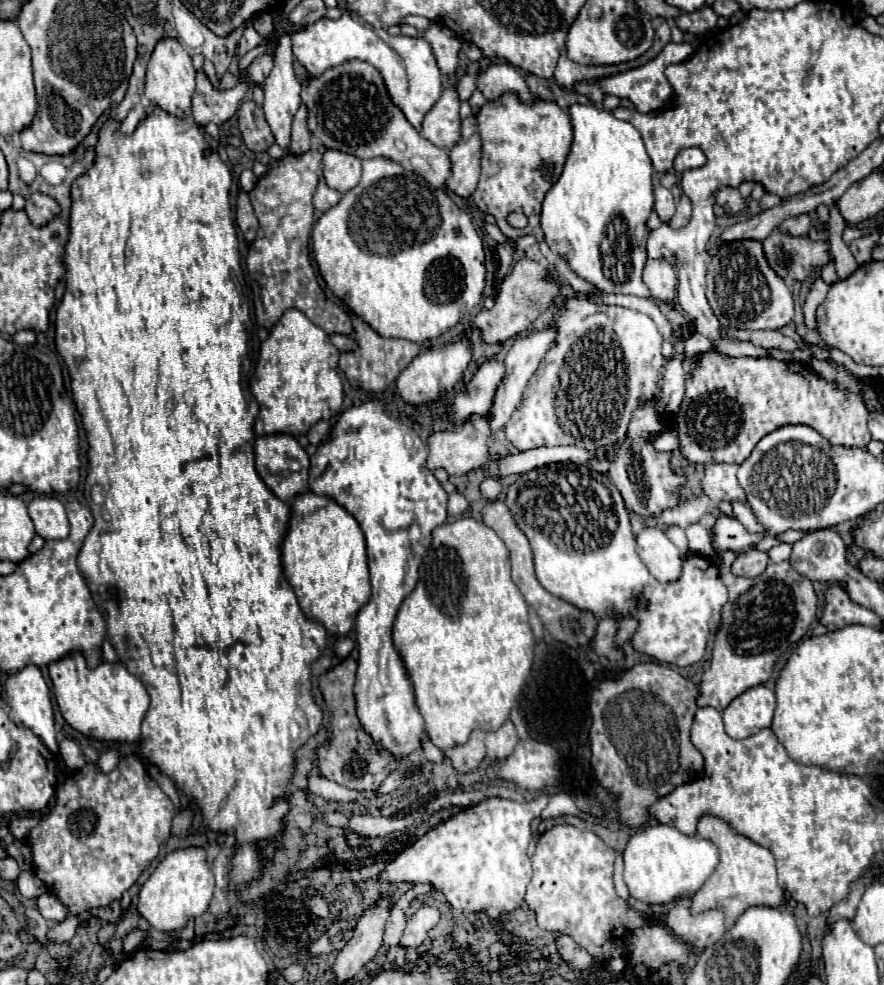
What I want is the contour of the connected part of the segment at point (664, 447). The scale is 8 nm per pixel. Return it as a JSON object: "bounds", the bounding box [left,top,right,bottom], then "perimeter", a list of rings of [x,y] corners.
{"bounds":[653,431,677,453],"perimeter":[[[665,431],[663,435],[659,435],[653,443],[655,451],[667,453],[667,451],[675,451],[677,449],[677,431]]]}

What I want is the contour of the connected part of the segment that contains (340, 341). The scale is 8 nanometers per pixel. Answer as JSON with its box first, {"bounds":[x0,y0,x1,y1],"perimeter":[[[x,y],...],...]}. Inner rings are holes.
{"bounds":[331,335,357,351],"perimeter":[[[331,335],[331,341],[339,351],[355,351],[357,349],[355,341],[351,337],[347,337],[347,335]]]}

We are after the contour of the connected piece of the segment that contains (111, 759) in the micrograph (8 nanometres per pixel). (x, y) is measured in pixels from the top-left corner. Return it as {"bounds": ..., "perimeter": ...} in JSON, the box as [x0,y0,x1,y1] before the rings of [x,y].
{"bounds":[97,751,119,773],"perimeter":[[[111,751],[111,753],[105,753],[97,759],[97,769],[103,773],[111,773],[117,767],[117,763],[119,763],[119,755],[115,751]]]}

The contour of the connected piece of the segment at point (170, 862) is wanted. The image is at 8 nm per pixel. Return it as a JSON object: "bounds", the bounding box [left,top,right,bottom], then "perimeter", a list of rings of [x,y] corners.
{"bounds":[137,847,215,931],"perimeter":[[[187,847],[171,851],[143,883],[137,909],[141,917],[157,931],[183,929],[187,919],[199,917],[209,909],[209,901],[215,893],[215,877],[207,863],[207,851],[203,847]]]}

